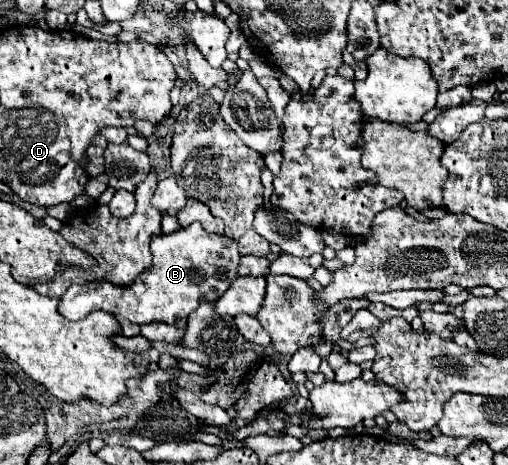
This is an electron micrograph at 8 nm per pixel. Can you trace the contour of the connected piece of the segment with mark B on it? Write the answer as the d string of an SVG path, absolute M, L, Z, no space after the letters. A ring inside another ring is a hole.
M194 222L174 234L160 234L152 240L152 268L144 270L128 287L119 287L106 280L70 286L60 298L58 312L66 320L82 320L94 310L122 316L134 324L164 322L176 328L186 328L186 316L204 300L214 302L236 276L238 244L226 236L210 234L202 224Z

